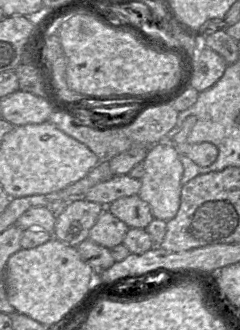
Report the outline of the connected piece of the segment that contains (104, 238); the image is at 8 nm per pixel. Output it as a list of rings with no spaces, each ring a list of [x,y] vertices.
[[[105,208],[94,226],[90,229],[88,239],[108,249],[122,243],[129,227]]]

